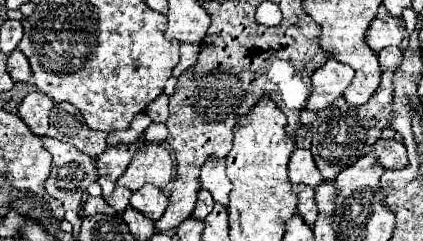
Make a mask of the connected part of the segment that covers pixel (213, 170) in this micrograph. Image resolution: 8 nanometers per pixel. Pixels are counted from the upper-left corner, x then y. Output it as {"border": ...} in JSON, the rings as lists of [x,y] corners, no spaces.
{"border":[[[207,159],[201,167],[201,185],[213,195],[213,199],[227,207],[231,183],[225,175],[225,159]]]}

